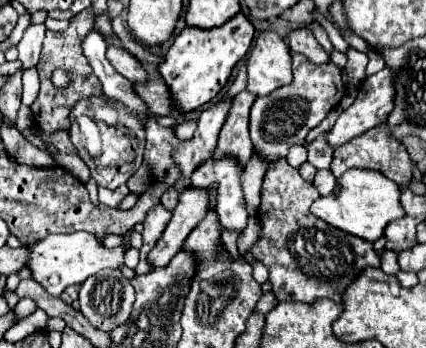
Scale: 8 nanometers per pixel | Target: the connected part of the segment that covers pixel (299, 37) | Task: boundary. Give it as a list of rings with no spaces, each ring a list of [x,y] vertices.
[[[298,28],[292,30],[288,36],[288,44],[294,52],[304,54],[308,60],[312,60],[314,64],[324,64],[330,60],[330,56],[322,50],[322,46],[318,44],[318,40],[314,38],[310,28]]]

